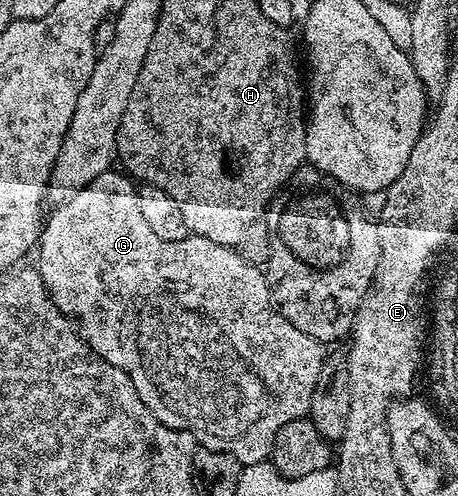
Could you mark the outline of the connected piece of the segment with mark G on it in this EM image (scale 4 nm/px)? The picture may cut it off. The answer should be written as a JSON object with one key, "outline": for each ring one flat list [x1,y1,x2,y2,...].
{"outline":[[109,170,98,174,94,182,75,189,67,197,65,204,51,209,45,219,38,241,40,264,38,271,42,282,46,286,49,298,58,306,63,316,73,321,80,333,80,337,97,352,102,359,110,362,122,374,134,382,134,390,138,390,138,398,146,402,146,406,166,426,183,428,185,432,194,434,197,445,210,450,232,452,238,458,241,466,263,464,272,455,274,438,278,438,278,430,286,426,286,422,303,420,310,410,310,402,314,398,316,389,321,387,324,372,325,345,319,340,310,338,310,334,302,334,276,309,272,300,272,289,267,275,257,265,246,262,235,247,210,242,210,238,189,235,178,242,166,242,158,238,154,230,150,230,146,218,142,218,142,204,137,189,132,188,133,181,123,171]]}

